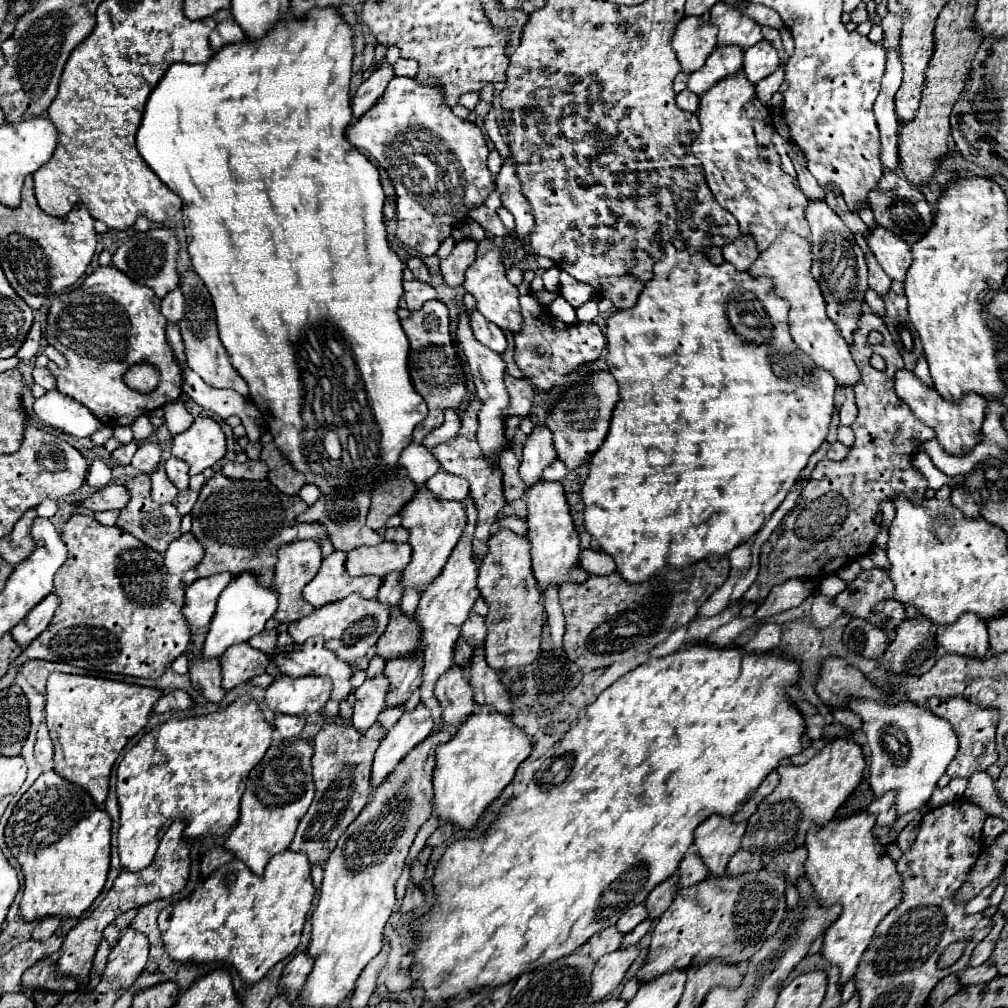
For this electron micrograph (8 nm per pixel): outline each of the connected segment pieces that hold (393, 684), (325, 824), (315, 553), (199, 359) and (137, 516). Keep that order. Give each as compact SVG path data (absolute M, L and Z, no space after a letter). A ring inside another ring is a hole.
M398 657L386 663L384 675L390 683L386 693L386 707L398 707L408 701L414 689L422 683L422 659L420 657Z
M374 723L366 735L360 735L352 725L326 725L314 737L312 773L316 785L316 797L302 817L298 831L290 843L296 853L306 853L312 867L324 865L336 847L338 837L348 829L348 825L358 817L370 799L370 765L372 757L382 741L384 733L380 723Z
M310 539L294 541L294 543L288 543L278 549L278 563L276 563L276 571L274 571L274 589L278 593L278 609L276 609L274 617L280 623L294 623L314 611L314 607L302 599L302 589L304 589L304 585L308 585L314 579L316 571L320 569L320 563L322 563L320 547L318 547L318 543L314 543Z
M188 271L182 275L180 279L180 291L186 297L186 315L180 321L180 333L184 339L184 347L186 347L186 359L188 359L188 367L192 371L196 371L202 381L210 387L220 387L220 389L234 389L238 391L242 397L248 397L248 385L246 381L242 381L240 373L230 365L226 349L218 337L216 331L216 319L214 319L214 307L210 301L210 295L206 291L206 287L202 285L200 277L194 271Z
M136 475L132 481L126 483L126 487L130 489L130 503L122 509L120 517L118 517L118 527L132 533L136 539L144 541L144 545L152 547L158 553L164 553L166 547L170 545L170 541L174 541L176 537L180 537L180 515L174 509L172 503L160 505L154 503L150 497L150 477L148 475Z

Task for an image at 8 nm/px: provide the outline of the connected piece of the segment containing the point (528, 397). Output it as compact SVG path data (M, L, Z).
M506 373L506 389L510 393L510 407L506 415L528 415L534 401L534 389L528 379L514 379Z

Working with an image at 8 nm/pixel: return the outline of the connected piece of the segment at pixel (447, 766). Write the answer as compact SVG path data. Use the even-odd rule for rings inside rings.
M476 707L470 719L460 725L458 733L436 749L436 767L432 775L434 815L466 831L474 829L486 807L500 797L504 787L514 779L516 767L530 753L530 741L510 717L498 713L494 707Z

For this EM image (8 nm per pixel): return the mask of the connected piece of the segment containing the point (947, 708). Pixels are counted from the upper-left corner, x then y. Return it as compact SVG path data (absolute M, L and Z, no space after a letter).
M932 697L932 701L928 703L930 711L942 719L946 719L960 743L958 755L954 757L954 761L950 763L950 769L946 771L950 777L964 777L970 779L976 771L986 771L996 759L996 745L994 745L994 733L996 733L996 721L998 721L998 711L996 709L982 709L978 705L968 703L962 697L948 697L948 699L938 699Z

